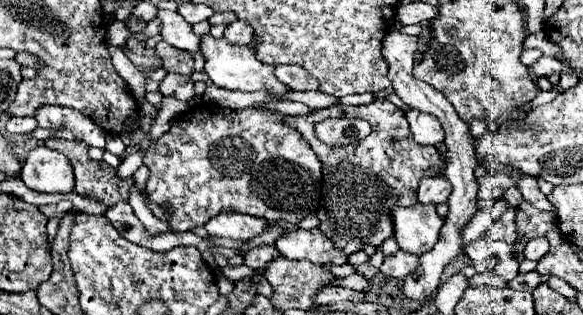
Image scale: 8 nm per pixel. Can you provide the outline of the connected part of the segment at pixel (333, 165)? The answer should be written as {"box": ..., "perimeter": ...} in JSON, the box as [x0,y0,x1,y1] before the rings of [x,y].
{"box":[286,99,442,255],"perimeter":[[[374,99],[370,105],[364,105],[364,107],[348,107],[348,109],[344,109],[341,105],[334,105],[328,108],[328,118],[339,118],[339,117],[360,117],[360,119],[366,119],[368,123],[370,123],[370,127],[372,127],[372,133],[366,137],[366,139],[362,139],[360,143],[354,143],[354,145],[346,145],[346,147],[340,147],[340,151],[334,151],[334,147],[328,147],[326,143],[322,143],[316,135],[314,135],[314,125],[316,123],[320,123],[320,111],[314,111],[314,113],[310,113],[310,115],[306,115],[306,117],[300,117],[300,115],[296,115],[296,117],[288,117],[286,119],[286,123],[290,125],[290,127],[294,127],[294,129],[298,129],[302,135],[304,135],[304,139],[312,145],[312,149],[316,151],[316,155],[318,155],[318,159],[322,161],[322,175],[324,175],[324,199],[322,199],[322,207],[320,207],[320,211],[316,213],[318,215],[318,219],[320,219],[320,229],[322,229],[322,233],[324,235],[328,235],[332,241],[334,241],[334,245],[338,247],[338,249],[342,249],[346,255],[350,255],[350,253],[354,253],[354,251],[360,251],[364,245],[374,245],[374,247],[378,247],[378,245],[382,245],[382,241],[384,239],[388,239],[392,233],[394,233],[394,225],[392,225],[392,217],[390,217],[390,209],[394,207],[394,205],[414,205],[416,203],[416,191],[418,191],[418,183],[420,183],[420,179],[422,177],[426,177],[426,175],[434,175],[434,173],[438,173],[438,169],[442,169],[442,161],[440,161],[440,157],[438,157],[438,151],[434,149],[434,147],[430,147],[430,145],[418,145],[418,143],[414,143],[414,139],[412,139],[412,135],[410,135],[410,129],[408,129],[408,123],[406,123],[406,117],[404,117],[404,111],[402,109],[398,109],[398,107],[394,107],[388,99]]]}

